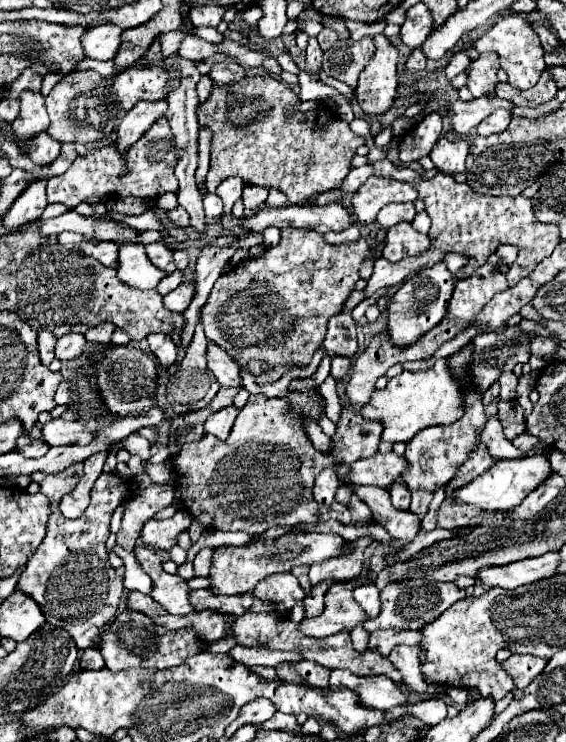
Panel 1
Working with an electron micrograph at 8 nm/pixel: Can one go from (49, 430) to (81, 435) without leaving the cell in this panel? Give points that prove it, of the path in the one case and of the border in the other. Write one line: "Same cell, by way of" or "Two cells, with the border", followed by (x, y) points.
Same cell, by way of (65, 430)

